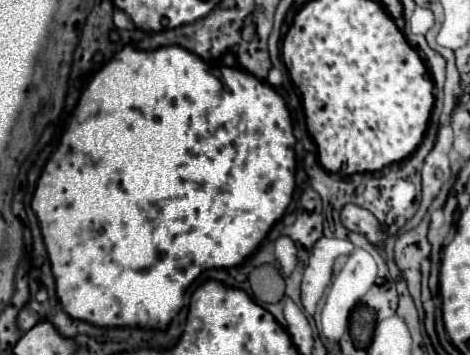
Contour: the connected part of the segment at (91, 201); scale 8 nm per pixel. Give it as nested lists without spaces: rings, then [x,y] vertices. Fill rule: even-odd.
[[[132,45],[118,51],[92,79],[92,83],[82,93],[78,107],[74,111],[68,131],[62,135],[56,153],[48,159],[48,175],[40,175],[32,209],[40,219],[44,243],[52,263],[52,273],[56,279],[56,293],[64,311],[100,327],[156,327],[166,329],[166,325],[182,309],[182,299],[186,287],[210,267],[236,267],[262,243],[270,227],[284,215],[295,189],[296,155],[294,155],[294,133],[292,119],[284,99],[274,91],[274,87],[262,79],[256,79],[244,69],[234,69],[226,65],[212,67],[202,61],[196,53],[190,53],[178,45],[160,47],[154,51],[140,51]],[[242,127],[250,135],[242,135]]]

